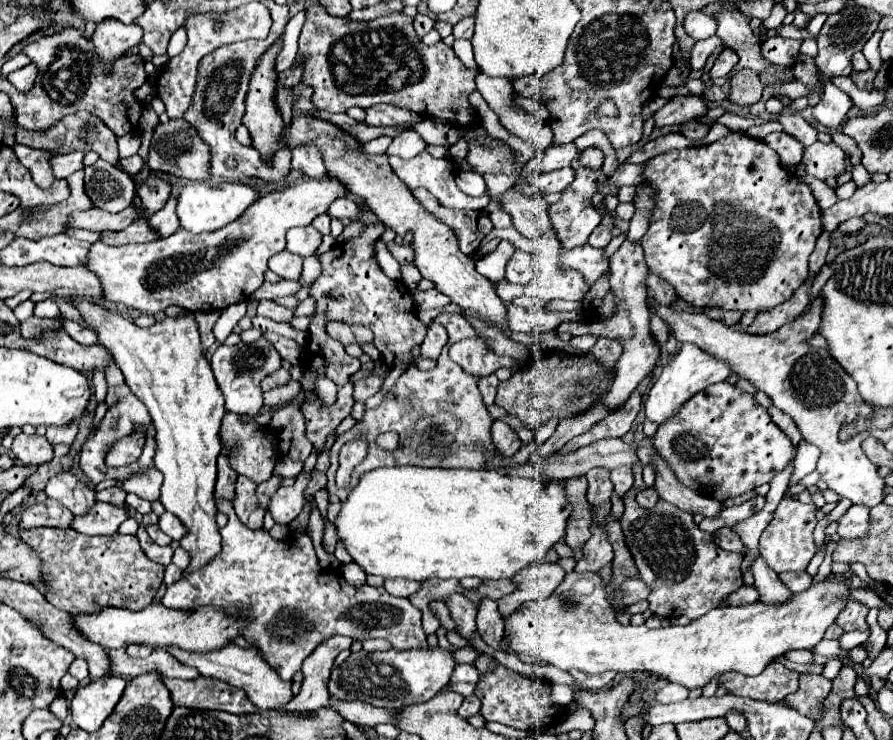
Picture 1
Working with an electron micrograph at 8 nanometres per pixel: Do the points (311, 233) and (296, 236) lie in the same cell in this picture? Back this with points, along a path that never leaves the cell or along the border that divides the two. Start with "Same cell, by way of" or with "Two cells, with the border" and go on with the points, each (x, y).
Same cell, by way of (306, 245)

